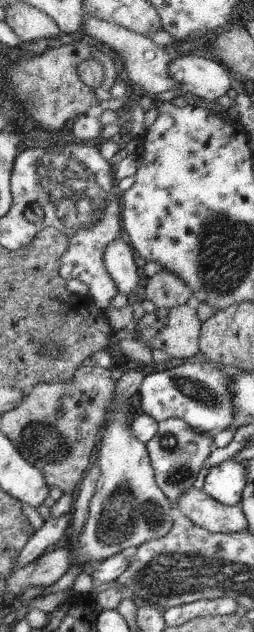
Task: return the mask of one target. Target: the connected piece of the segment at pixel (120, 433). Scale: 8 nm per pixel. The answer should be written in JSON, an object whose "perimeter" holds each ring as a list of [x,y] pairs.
{"perimeter":[[[122,402],[114,408],[114,418],[108,422],[106,432],[97,452],[100,478],[88,508],[88,518],[78,534],[77,546],[72,546],[72,565],[99,564],[111,556],[131,548],[138,548],[150,540],[164,538],[174,522],[170,517],[173,504],[155,479],[147,445],[132,432],[130,426],[130,402]]]}

